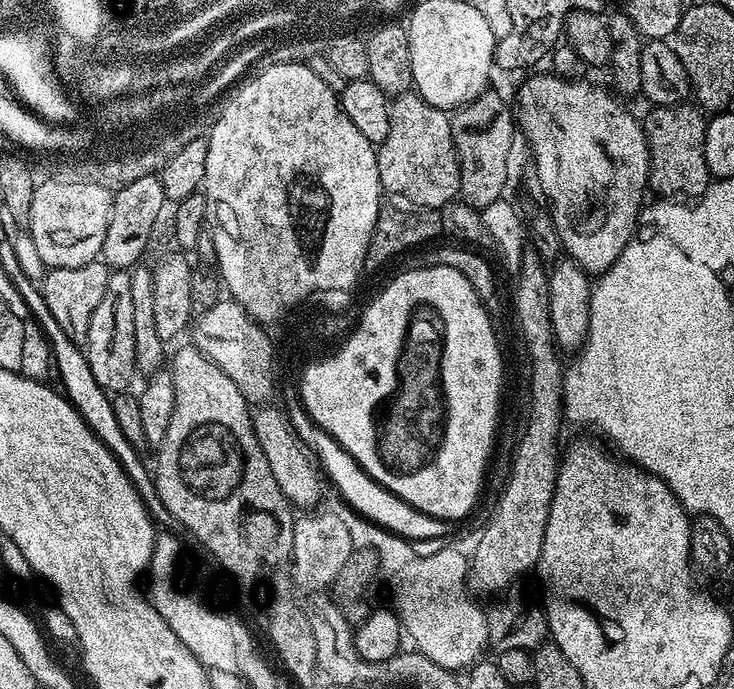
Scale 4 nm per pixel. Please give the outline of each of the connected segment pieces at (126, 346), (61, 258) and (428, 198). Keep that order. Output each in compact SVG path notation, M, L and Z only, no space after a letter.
M109 271L106 294L102 294L102 303L98 310L94 310L94 318L90 318L86 355L90 371L105 392L127 392L133 387L132 379L137 379L138 373L134 362L134 305L130 299L130 271Z
M90 182L70 183L60 188L37 183L33 187L26 232L32 236L45 269L82 266L103 253L112 198L113 193L109 189Z
M415 90L401 92L390 104L390 134L376 148L378 178L381 189L396 198L414 202L420 208L440 210L445 204L455 201L460 193L459 166L455 140L452 137L452 120L443 108L430 106Z

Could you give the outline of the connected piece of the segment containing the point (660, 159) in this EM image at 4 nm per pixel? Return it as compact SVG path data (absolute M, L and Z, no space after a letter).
M691 103L661 104L651 109L648 117L643 117L644 136L648 140L648 153L650 154L650 170L648 171L648 186L654 193L664 198L699 198L707 190L710 177L706 166L706 126L708 120L699 107Z

